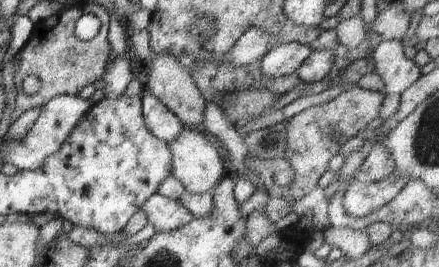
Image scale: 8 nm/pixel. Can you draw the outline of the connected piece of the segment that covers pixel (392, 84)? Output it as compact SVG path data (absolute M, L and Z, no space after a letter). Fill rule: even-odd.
M377 41L372 60L375 72L385 83L386 95L401 95L421 76L421 70L414 60L404 54L405 44L402 41Z

